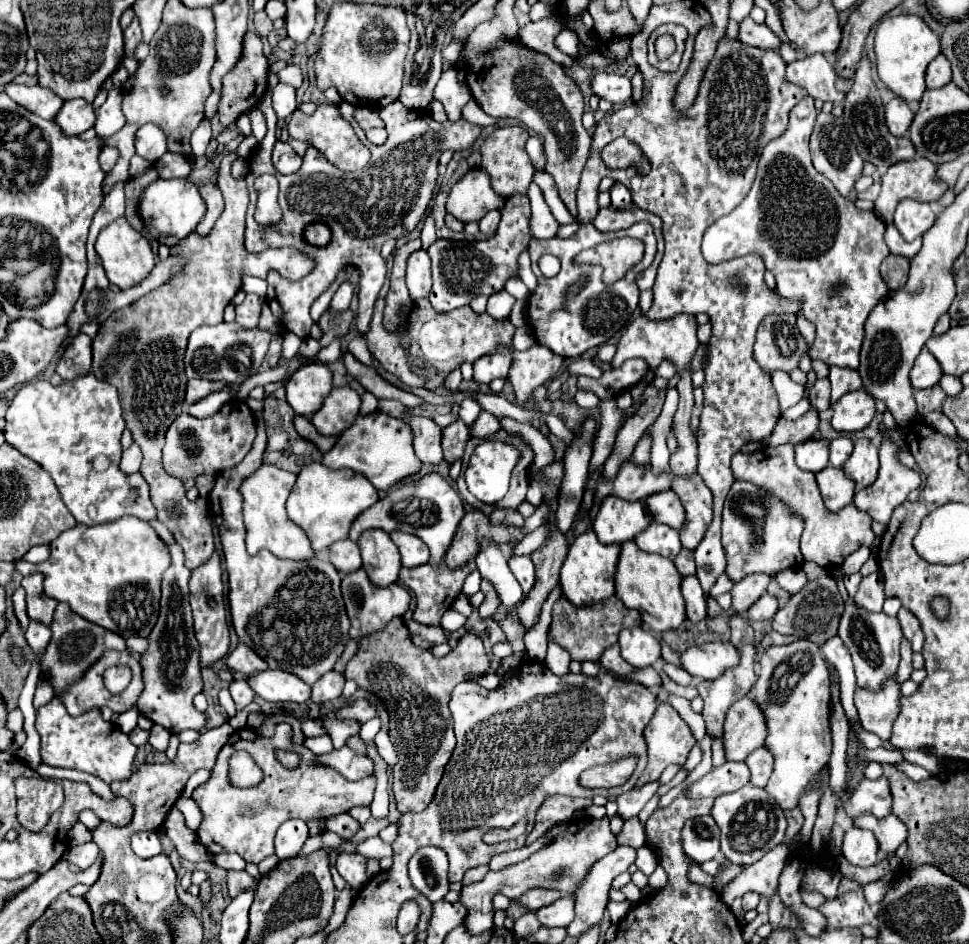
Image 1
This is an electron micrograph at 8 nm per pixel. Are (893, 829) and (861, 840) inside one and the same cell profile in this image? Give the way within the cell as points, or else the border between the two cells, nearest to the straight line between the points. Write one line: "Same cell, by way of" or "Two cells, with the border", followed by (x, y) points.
Two cells, with the border (855, 826), (859, 827), (860, 829), (870, 830), (874, 834), (874, 837), (878, 842), (879, 852), (881, 855)

